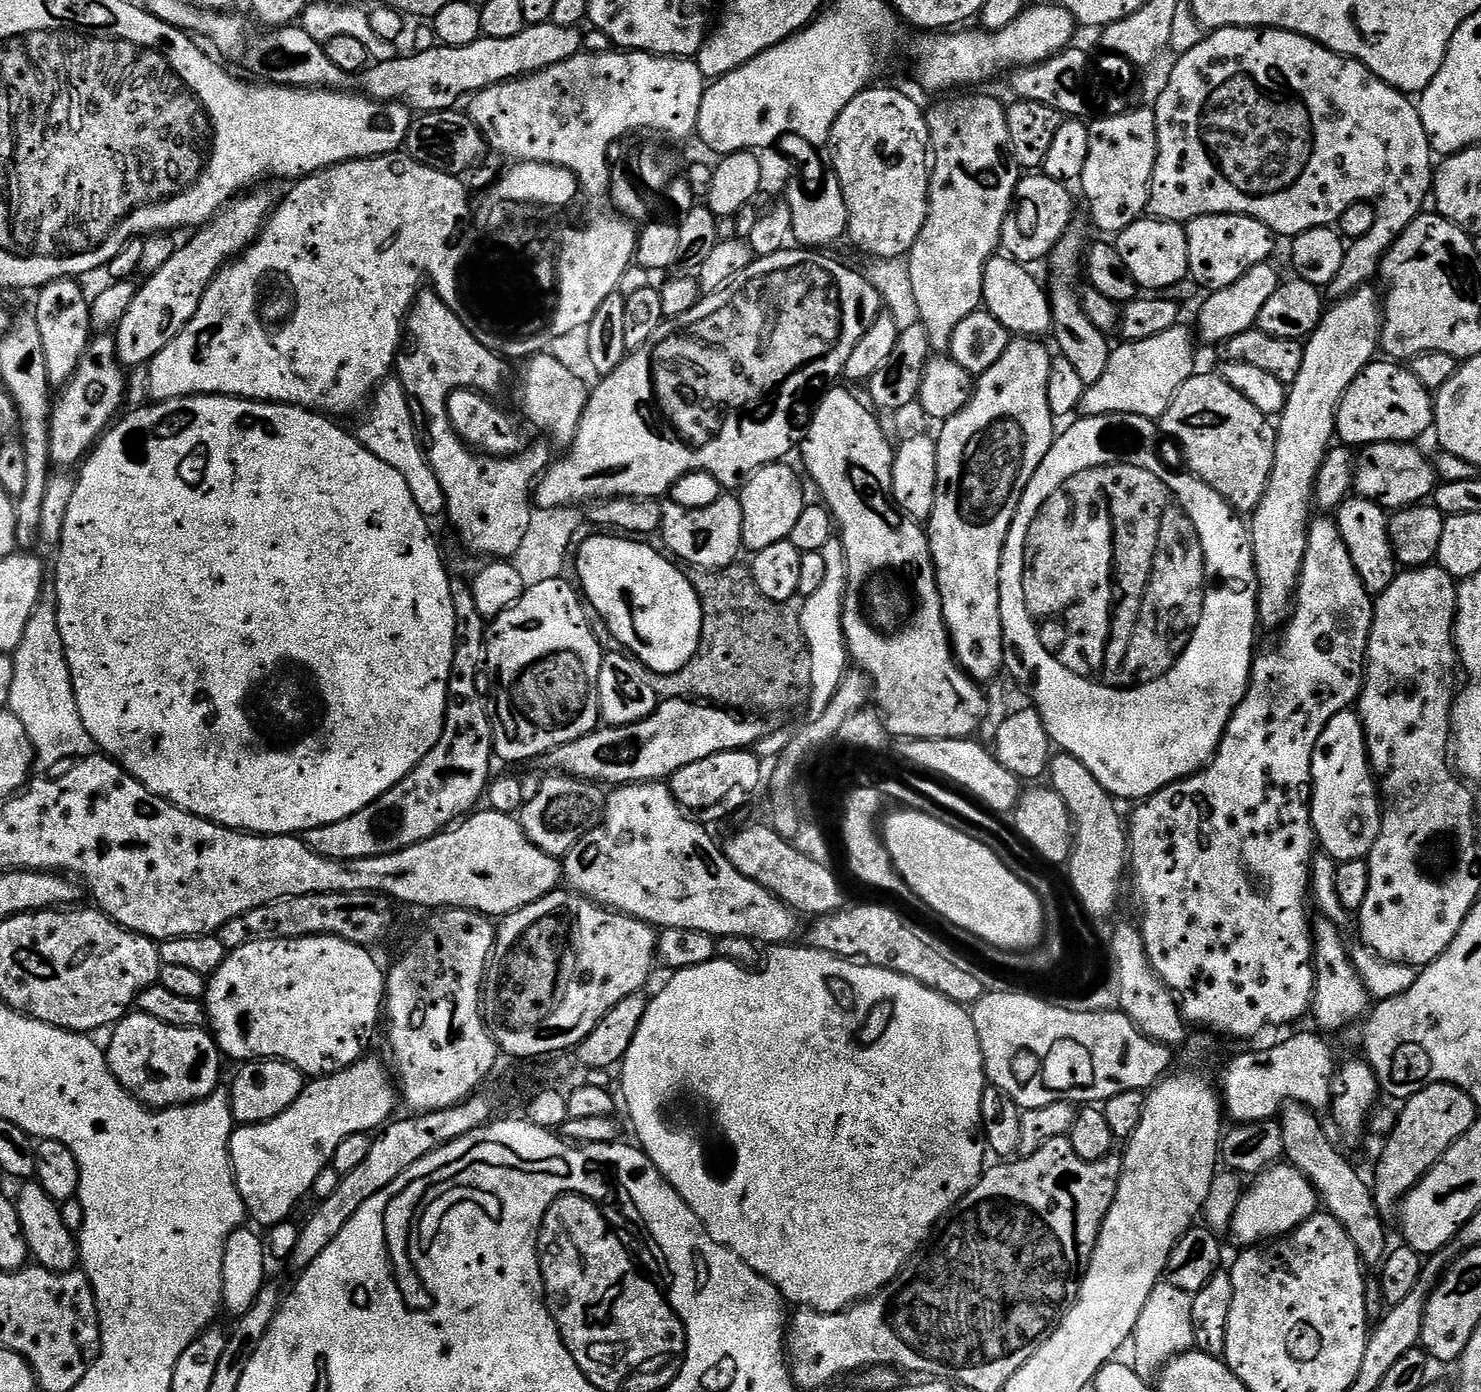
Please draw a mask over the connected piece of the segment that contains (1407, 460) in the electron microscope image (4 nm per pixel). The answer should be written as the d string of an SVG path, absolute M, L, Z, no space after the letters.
M1382 442L1369 444L1361 456L1354 460L1352 486L1355 495L1362 500L1369 500L1385 510L1401 510L1420 506L1435 493L1438 477L1431 459L1428 460L1416 449L1412 442Z

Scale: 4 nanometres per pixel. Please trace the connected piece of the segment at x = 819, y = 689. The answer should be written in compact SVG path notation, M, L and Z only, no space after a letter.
M840 539L828 540L823 553L826 558L826 578L817 592L803 597L804 605L798 608L802 634L806 638L806 646L810 654L810 686L812 687L810 704L811 707L816 707L816 710L824 709L835 698L842 678L850 671L850 657L842 630L842 606L848 579L844 547Z

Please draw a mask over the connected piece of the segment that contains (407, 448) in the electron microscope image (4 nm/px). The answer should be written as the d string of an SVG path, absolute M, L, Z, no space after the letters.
M395 378L385 380L376 389L367 408L368 413L365 414L360 429L355 429L354 432L360 445L370 450L374 458L382 458L386 466L394 466L394 470L398 470L398 474L406 478L406 486L410 486L410 494L414 494L414 502L418 502L418 510L422 510L424 516L443 517L445 510L442 486L438 486L438 478L434 478L434 470L430 470L430 462L424 455L421 437L416 434L416 423L412 421L412 411L403 383Z

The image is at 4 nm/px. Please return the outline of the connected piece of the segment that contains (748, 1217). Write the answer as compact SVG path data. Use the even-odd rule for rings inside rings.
M776 946L776 947L773 947L773 948L772 948L772 949L771 949L771 951L769 951L769 952L772 952L772 953L770 953L770 954L769 954L769 956L768 956L768 965L766 965L766 966L765 966L765 968L764 968L764 969L762 969L762 970L761 970L761 972L747 972L747 970L746 970L746 969L744 969L744 968L739 968L739 966L738 966L738 965L736 965L736 964L735 964L735 962L734 962L734 961L732 961L732 960L723 960L723 958L717 958L717 959L715 959L715 960L707 960L707 962L705 962L705 963L704 963L704 964L703 964L703 965L702 965L702 966L694 966L694 967L693 967L693 968L681 968L681 969L679 969L679 970L676 970L676 971L673 971L673 972L672 972L672 973L671 973L671 975L669 975L669 976L672 976L672 977L670 977L670 978L669 978L669 980L668 980L668 985L666 985L666 986L665 986L665 988L664 988L664 989L662 989L662 990L661 990L661 992L660 992L660 993L658 993L658 994L657 994L657 996L656 996L656 997L654 997L654 998L653 998L653 1000L652 1000L652 1001L651 1001L651 1000L650 1000L650 999L649 999L649 1000L648 1000L648 1001L647 1001L647 1004L646 1004L646 1007L645 1007L645 1010L644 1010L644 1014L643 1014L643 1016L641 1016L641 1017L640 1017L640 1025L639 1025L639 1026L638 1026L638 1034L634 1034L634 1042L630 1042L630 1050L626 1050L626 1054L625 1054L625 1055L624 1055L624 1058L623 1058L623 1061L622 1061L622 1063L621 1063L621 1064L620 1064L620 1065L619 1065L619 1068L618 1068L618 1073L619 1073L619 1072L620 1072L620 1092L621 1092L621 1094L622 1094L622 1095L624 1095L624 1104L625 1104L625 1106L626 1106L626 1107L628 1107L628 1110L629 1110L629 1112L630 1112L630 1113L631 1113L631 1114L632 1114L632 1128L633 1128L633 1130L634 1130L634 1131L636 1131L636 1134L637 1134L637 1136L638 1136L638 1137L639 1137L639 1138L640 1138L640 1141L638 1141L638 1144L639 1144L639 1147L640 1147L640 1148L641 1148L641 1149L642 1149L642 1150L643 1150L643 1152L644 1152L644 1153L645 1153L645 1154L647 1154L647 1156L648 1156L648 1157L649 1157L649 1158L650 1158L650 1162L654 1162L654 1166L655 1166L655 1167L656 1167L656 1168L657 1168L657 1169L658 1169L658 1170L659 1170L659 1172L660 1172L660 1173L661 1173L661 1174L662 1174L662 1175L664 1175L664 1177L666 1177L666 1178L667 1178L667 1179L668 1179L668 1181L669 1181L669 1182L670 1182L670 1186L674 1186L674 1190L675 1190L675 1191L676 1191L676 1192L677 1192L677 1193L678 1193L678 1194L679 1194L679 1196L681 1196L681 1197L682 1197L682 1199L683 1199L683 1200L685 1200L685 1201L686 1201L686 1202L687 1202L687 1204L688 1204L688 1205L689 1205L689 1206L690 1206L690 1210L694 1210L694 1214L695 1214L695 1215L696 1215L696 1216L697 1216L697 1218L698 1218L698 1219L699 1219L699 1220L701 1220L701 1222L702 1222L702 1223L703 1223L703 1224L704 1224L704 1229L705 1229L705 1230L707 1230L707 1231L708 1231L708 1233L709 1233L709 1234L710 1234L710 1238L714 1238L714 1242L718 1242L718 1243L719 1243L719 1244L721 1244L721 1245L722 1245L722 1246L726 1246L726 1247L727 1247L727 1248L728 1248L728 1249L730 1249L730 1251L731 1251L731 1252L733 1252L733 1253L734 1253L734 1254L738 1254L738 1258L742 1258L742 1262L746 1262L746 1266L750 1266L750 1267L751 1267L751 1268L753 1268L753 1269L754 1269L754 1271L755 1271L755 1272L756 1272L756 1273L758 1273L758 1274L759 1274L759 1276L761 1276L761 1277L762 1277L762 1278L766 1278L766 1279L767 1279L767 1280L769 1280L769 1282L770 1282L770 1283L771 1283L771 1284L773 1284L773 1286L774 1286L774 1287L776 1287L776 1288L777 1288L777 1290L778 1290L778 1291L779 1291L779 1292L780 1292L780 1295L781 1295L781 1296L783 1296L783 1297L784 1297L784 1299L785 1299L785 1301L787 1301L787 1303L788 1303L788 1304L789 1304L789 1305L792 1305L792 1304L800 1304L800 1305L796 1305L796 1306L799 1306L799 1307L800 1307L800 1308L801 1308L801 1309L804 1309L804 1310L811 1310L811 1311L813 1311L813 1312L843 1312L843 1311L844 1311L844 1309L845 1309L845 1308L851 1308L851 1307L852 1307L852 1305L853 1305L853 1304L855 1304L855 1303L857 1303L857 1302L859 1302L859 1301L862 1301L862 1300L866 1300L866 1299L868 1299L868 1297L869 1297L869 1296L872 1296L872 1295L874 1295L874 1294L875 1294L875 1293L876 1293L876 1292L878 1292L878 1291L880 1291L880 1289L882 1289L882 1288L884 1288L884 1287L885 1287L885 1286L887 1286L887 1284L889 1284L889 1283L890 1283L890 1282L891 1282L891 1280L893 1280L893 1279L894 1279L894 1277L896 1277L896 1276L898 1276L898 1275L900 1275L900 1269L901 1269L901 1268L903 1268L903 1267L904 1267L904 1264L905 1264L905 1262L907 1262L907 1261L908 1261L908 1259L910 1259L910 1258L911 1258L911 1257L912 1257L912 1256L915 1256L915 1255L916 1255L916 1253L917 1253L917 1252L919 1252L919 1251L920 1251L920 1249L921 1249L921 1247L922 1247L922 1245L923 1245L923 1244L924 1244L924 1243L925 1243L925 1241L927 1241L927 1239L928 1239L928 1237L929 1237L929 1236L931 1236L931 1235L932 1235L932 1229L933 1229L933 1228L935 1228L935 1227L936 1227L936 1225L937 1225L937 1224L939 1224L939 1223L940 1223L940 1221L941 1221L941 1220L943 1220L943 1219L944 1219L944 1215L945 1215L945 1214L946 1214L946 1213L947 1213L947 1212L951 1212L951 1210L952 1210L952 1207L953 1207L953 1206L955 1206L955 1204L957 1204L957 1202L958 1202L958 1201L959 1201L959 1200L960 1200L960 1199L961 1199L961 1198L963 1198L963 1197L964 1197L964 1195L966 1195L966 1194L967 1194L967 1193L968 1193L968 1191L969 1191L969 1190L970 1190L970 1189L971 1189L971 1188L972 1188L972 1187L974 1187L974 1186L975 1186L975 1184L976 1184L976 1183L978 1183L978 1181L979 1181L979 1180L980 1180L980 1177L981 1177L981 1175L982 1175L982 1173L983 1173L983 1172L984 1172L984 1171L985 1171L985 1168L986 1168L986 1163L985 1163L985 1164L984 1164L984 1152L985 1152L985 1156L986 1156L986 1141L985 1141L985 1139L984 1139L984 1137L983 1137L983 1135L982 1135L982 1094L983 1094L983 1093L984 1093L984 1089L985 1089L985 1087L986 1087L986 1077L985 1077L985 1074L984 1074L984 1055L983 1055L983 1054L982 1054L982 1050L981 1050L981 1049L980 1049L980 1043L979 1043L979 1042L978 1042L978 1034L977 1034L977 1033L976 1033L976 1031L975 1031L975 1030L974 1030L974 1022L973 1022L973 1021L972 1021L972 1013L971 1013L971 1011L969 1011L969 1009L968 1009L968 1008L967 1008L967 1007L965 1007L965 1005L962 1005L962 1004L955 1004L955 1003L954 1003L954 1002L953 1002L953 1001L952 1001L952 1000L947 1000L947 998L946 998L946 997L945 997L945 996L943 996L943 995L942 995L942 994L938 994L938 993L937 993L937 992L935 992L935 991L934 991L934 990L930 990L930 989L929 989L929 988L927 988L927 987L926 987L926 986L922 986L922 985L921 985L921 984L919 984L919 983L918 983L918 982L914 982L914 981L913 981L913 980L911 980L911 979L910 979L910 978L906 978L906 977L905 977L905 976L903 976L903 975L902 975L902 974L894 974L894 973L893 973L893 972L891 972L891 971L890 971L890 970L882 970L882 969L881 969L881 968L875 968L875 967L874 967L874 966L873 966L873 964L866 964L866 963L863 963L863 962L853 962L853 961L850 961L850 960L846 960L846 959L843 959L843 958L841 958L841 957L838 957L838 956L831 956L831 954L829 954L829 953L828 953L828 952L820 952L820 951L818 951L818 949L816 949L816 948L814 948L814 947L811 947L811 946L803 946L803 947L804 947L804 948L792 948L792 947L796 947L796 946ZM688 1081L690 1081L690 1082L696 1082L696 1081L697 1081L697 1082L696 1082L696 1083L695 1083L695 1085L696 1085L696 1088L697 1088L697 1089L698 1089L698 1090L699 1090L699 1092L700 1092L700 1094L701 1094L701 1095L703 1095L703 1094L707 1094L707 1095L709 1095L709 1097L710 1097L710 1098L714 1098L714 1106L715 1106L715 1108L716 1108L716 1113L717 1113L717 1114L718 1114L718 1115L716 1115L716 1118L714 1118L714 1120L696 1120L696 1118L700 1118L700 1116L702 1116L702 1114L704 1114L704 1112L708 1112L708 1110L704 1110L704 1106L688 1106L688 1102L686 1102L686 1104L680 1104L680 1102L674 1102L674 1095L675 1095L675 1096L684 1096L684 1094L686 1094L686 1092L682 1092L682 1090L678 1090L678 1089L680 1089L680 1088L684 1088L684 1087L686 1087L686 1085L687 1085L687 1083L688 1083ZM685 1128L689 1128L689 1129L690 1129L690 1130L720 1130L720 1129L721 1129L721 1130L722 1130L722 1131L724 1131L724 1136L725 1136L725 1138L726 1138L726 1139L728 1139L728 1144L729 1144L729 1146L730 1146L730 1147L732 1147L732 1152L733 1152L733 1154L734 1154L734 1155L736 1155L736 1162L735 1162L735 1164L734 1164L734 1166L733 1166L733 1168L732 1168L732 1173L730 1173L730 1174L729 1174L729 1176L728 1176L728 1180L715 1180L715 1178L714 1178L714 1177L712 1177L712 1176L711 1176L711 1174L710 1174L710 1173L708 1173L708 1172L704 1172L704 1148L703 1148L703 1146L702 1146L702 1145L700 1145L700 1144L688 1144L688 1140L687 1140L687 1138L686 1138L686 1137L684 1137L684 1136L683 1136L683 1134L682 1134L682 1133L680 1133L680 1132L682 1132L682 1131L681 1131L681 1130L684 1130L684 1129L685 1129Z

